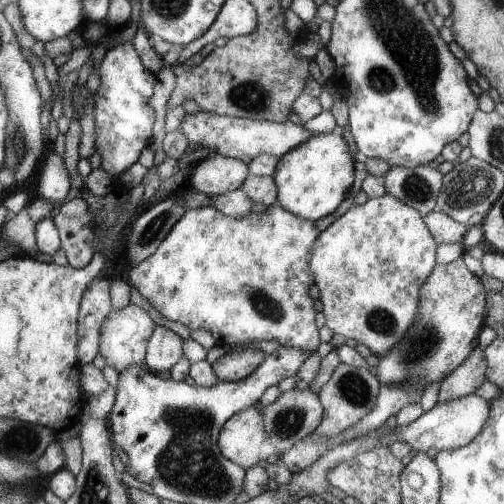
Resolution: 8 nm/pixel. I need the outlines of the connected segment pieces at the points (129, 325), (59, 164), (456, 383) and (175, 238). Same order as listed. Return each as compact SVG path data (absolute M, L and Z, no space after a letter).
M130 304L121 310L113 312L104 320L101 329L101 342L99 353L104 356L107 367L113 367L116 371L124 371L131 365L143 365L147 354L149 339L156 330L156 324L151 315L141 307Z
M54 149L47 151L38 170L36 190L40 197L50 201L66 202L73 194L69 173L66 171L63 158Z
M474 348L470 357L457 370L447 375L440 384L439 402L449 402L476 393L487 380L487 363L482 348Z
M277 204L264 213L252 212L243 218L231 218L212 205L188 209L158 249L132 267L129 285L164 318L181 322L189 329L210 331L217 345L233 344L242 348L254 340L276 340L282 347L312 354L321 344L315 324L316 310L308 298L313 272L310 256L319 234L314 222L297 218Z

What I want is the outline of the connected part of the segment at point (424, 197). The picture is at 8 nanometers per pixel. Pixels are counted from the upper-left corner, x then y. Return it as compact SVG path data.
M430 166L391 167L384 174L387 194L408 204L422 216L434 212L442 188L442 174Z

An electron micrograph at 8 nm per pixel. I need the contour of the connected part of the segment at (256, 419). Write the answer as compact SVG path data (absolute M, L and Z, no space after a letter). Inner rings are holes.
M257 406L234 414L218 438L221 454L242 469L259 464L260 444L266 438L264 416Z

